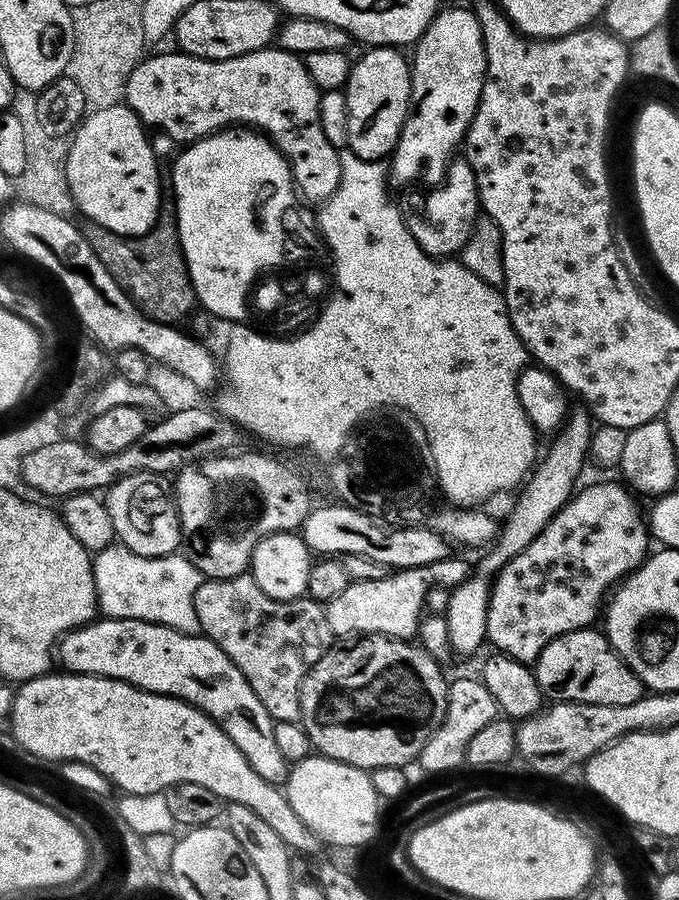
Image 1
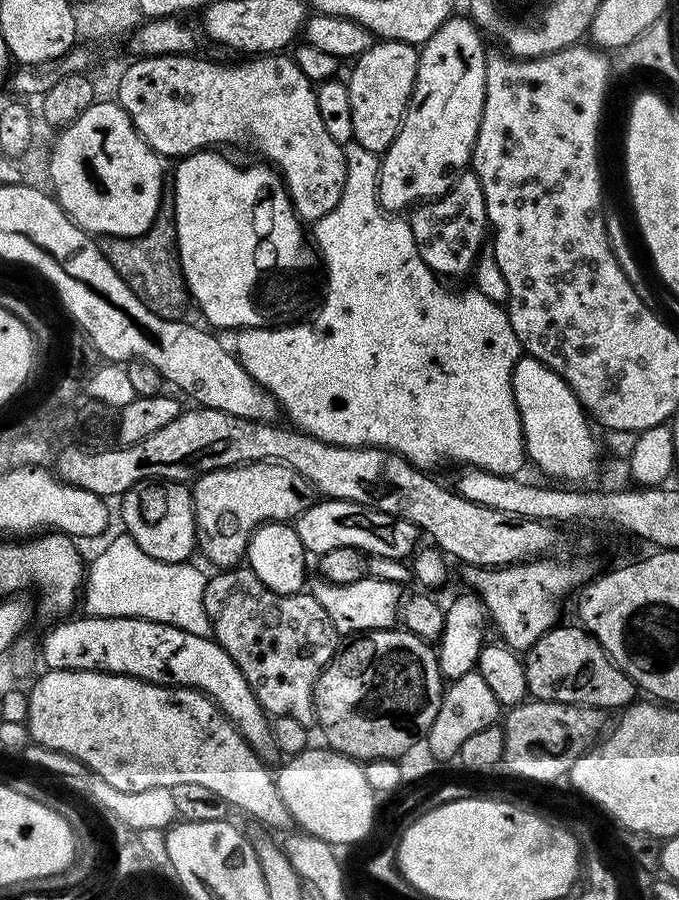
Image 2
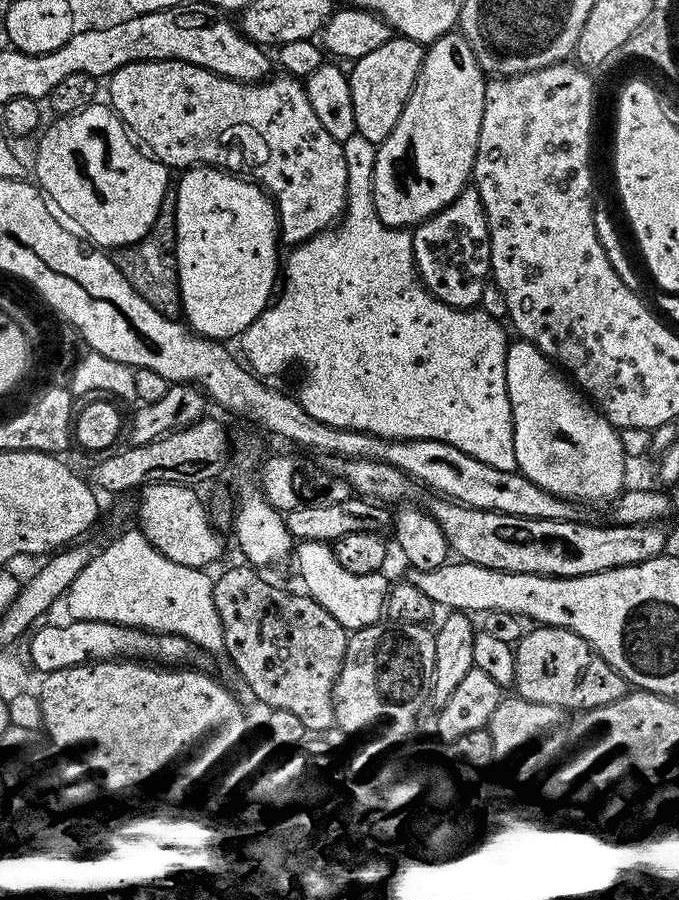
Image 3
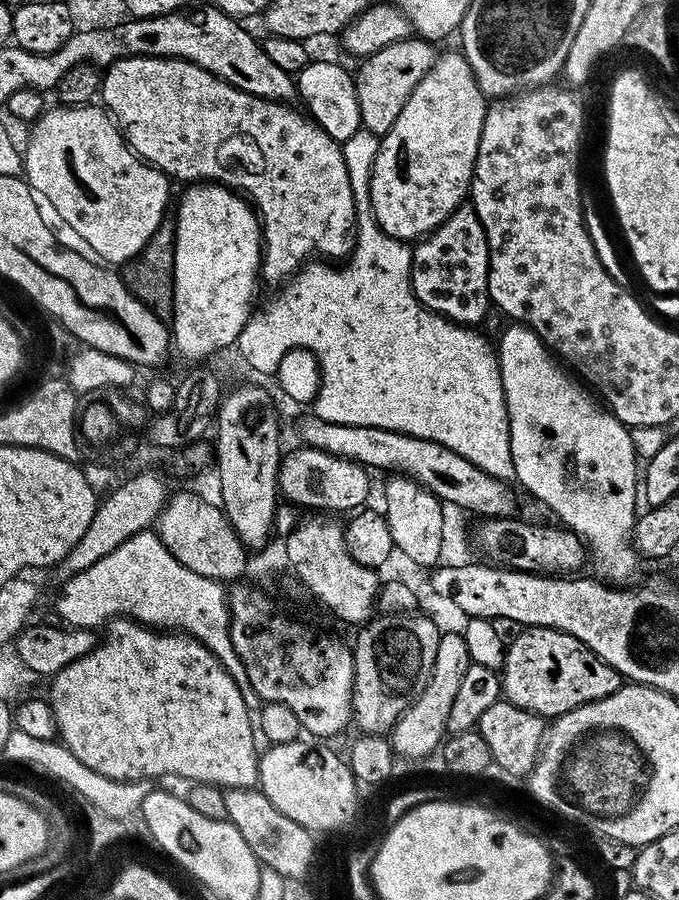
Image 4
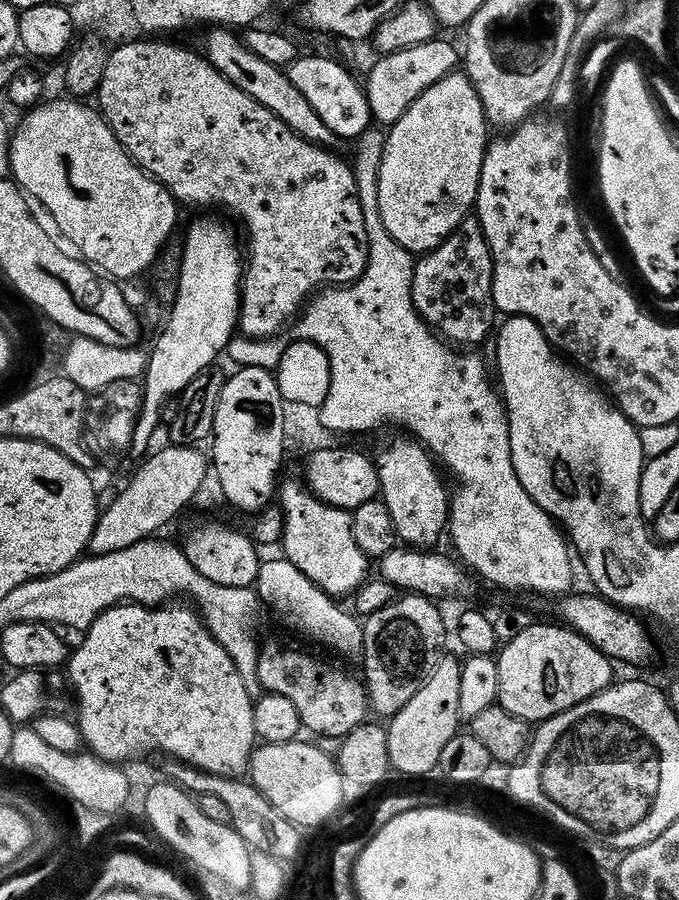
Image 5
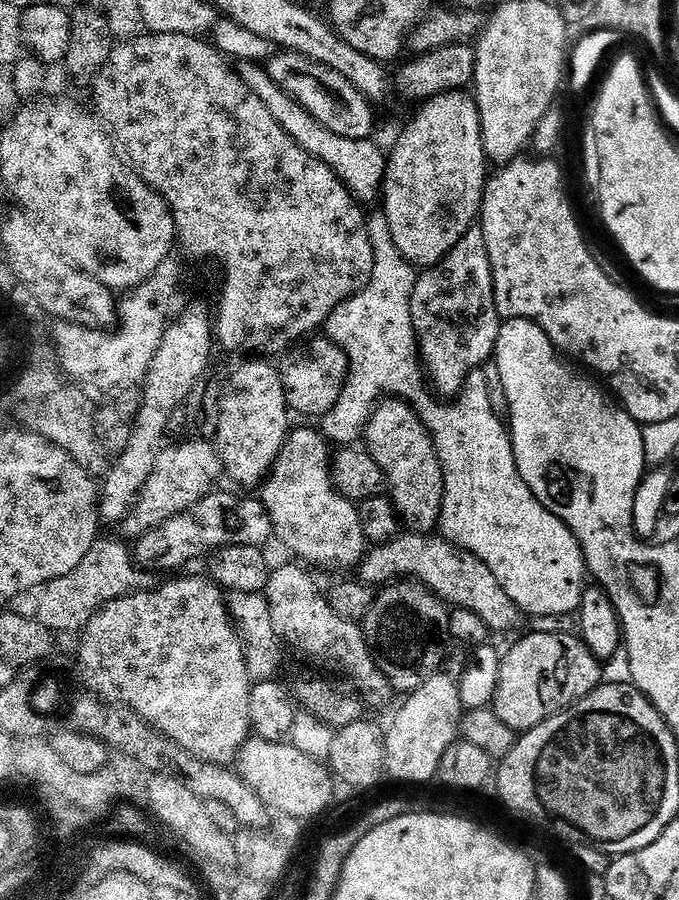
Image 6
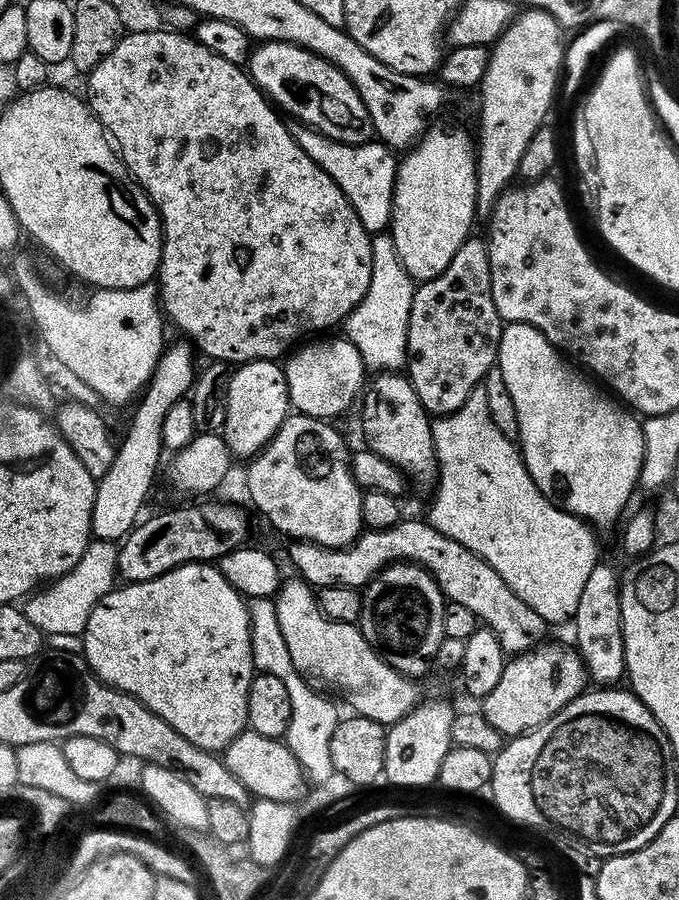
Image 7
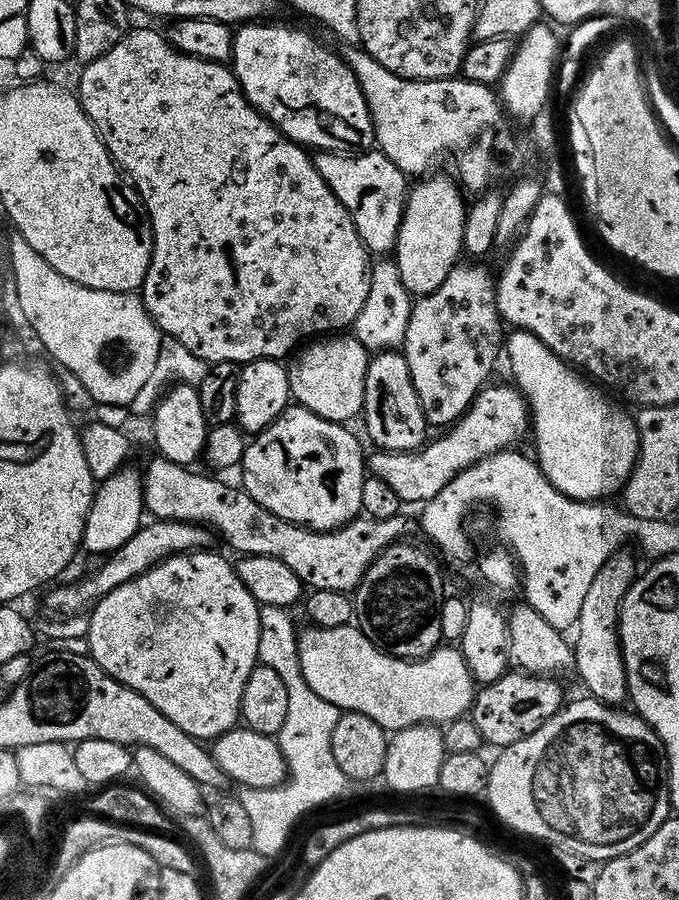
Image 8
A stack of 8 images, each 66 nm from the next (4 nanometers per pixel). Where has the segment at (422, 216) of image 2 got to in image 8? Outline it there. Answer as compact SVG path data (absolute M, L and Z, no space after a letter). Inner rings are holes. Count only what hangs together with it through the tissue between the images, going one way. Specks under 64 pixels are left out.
M458 262L450 270L450 274L446 274L445 280L442 281L442 286L438 286L438 290L434 290L430 294L413 299L412 309L410 310L410 322L406 322L406 334L404 335L404 342L402 351L406 358L406 366L410 366L410 382L414 382L414 390L418 394L418 402L422 402L422 414L428 420L429 425L436 426L436 424L444 424L443 426L451 426L468 411L471 406L473 398L477 396L481 388L489 383L488 375L492 372L492 367L496 364L496 359L501 359L502 356L502 332L500 336L500 328L502 329L502 321L500 312L496 309L496 285L494 283L493 273L488 273L483 268L483 263L468 262L472 264L464 264L465 262Z

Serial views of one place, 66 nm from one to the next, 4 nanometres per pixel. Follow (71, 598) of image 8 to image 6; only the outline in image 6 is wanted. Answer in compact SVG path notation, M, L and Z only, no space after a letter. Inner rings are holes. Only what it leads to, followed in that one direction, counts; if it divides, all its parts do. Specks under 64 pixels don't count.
M213 490L198 498L194 506L186 506L186 510L166 518L166 522L146 530L146 534L135 537L130 551L136 567L145 570L157 568L160 572L166 572L170 568L183 569L180 568L183 564L188 564L199 556L207 557L217 548L254 546L263 549L264 543L272 539L270 514L259 498L255 495L235 496L232 492Z

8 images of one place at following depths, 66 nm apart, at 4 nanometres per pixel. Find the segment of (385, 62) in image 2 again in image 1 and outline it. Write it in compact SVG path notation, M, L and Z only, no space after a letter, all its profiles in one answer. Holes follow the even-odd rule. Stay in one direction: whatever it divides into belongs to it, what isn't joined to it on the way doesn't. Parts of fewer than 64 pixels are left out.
M372 46L359 61L353 63L344 97L346 98L346 115L348 142L347 151L358 154L360 160L384 160L391 157L396 150L396 143L402 134L402 126L412 106L412 66L407 55L403 56L396 46Z

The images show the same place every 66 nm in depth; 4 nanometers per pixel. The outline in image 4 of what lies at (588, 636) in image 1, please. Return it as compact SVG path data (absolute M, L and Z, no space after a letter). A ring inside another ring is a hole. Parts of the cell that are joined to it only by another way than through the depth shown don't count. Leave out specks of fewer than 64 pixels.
M525 627L512 638L504 653L502 696L522 710L555 718L583 704L614 694L622 683L621 674L592 653L578 638L554 628Z

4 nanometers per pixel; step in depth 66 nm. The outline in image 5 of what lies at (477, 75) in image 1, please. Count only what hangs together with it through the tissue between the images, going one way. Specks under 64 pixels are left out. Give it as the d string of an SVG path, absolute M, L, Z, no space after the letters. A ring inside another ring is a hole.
M460 70L447 72L438 82L434 82L434 86L422 90L422 94L418 94L418 98L414 98L414 102L410 102L406 114L402 114L402 118L398 118L398 122L391 124L384 138L384 153L378 174L378 214L382 218L382 226L386 226L390 238L394 238L394 242L398 242L398 246L402 246L406 251L413 254L423 254L434 250L434 246L441 244L473 211L476 203L476 191L478 190L478 178L482 170L482 158L489 139L490 125L484 119L482 102L478 98L474 86L468 81L467 75Z

